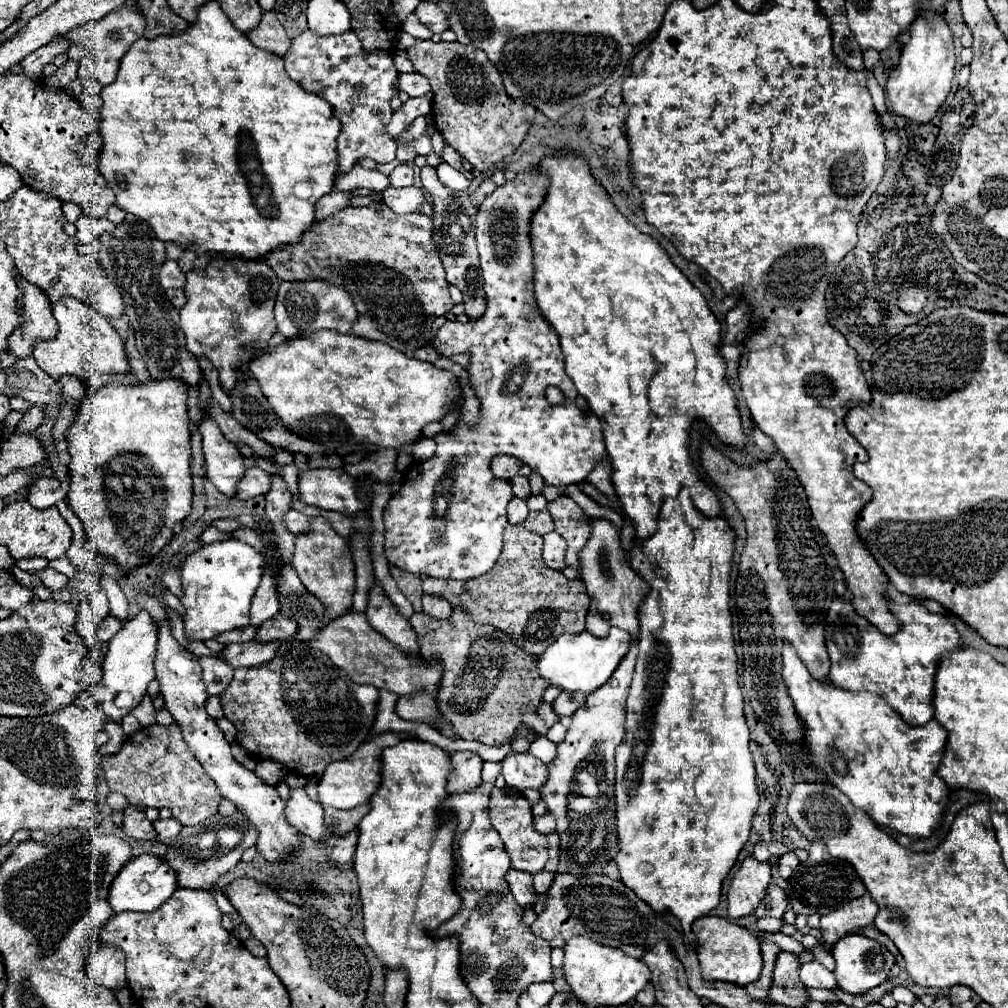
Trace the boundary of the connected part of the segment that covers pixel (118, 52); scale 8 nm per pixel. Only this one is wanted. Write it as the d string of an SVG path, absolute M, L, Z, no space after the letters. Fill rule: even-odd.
M122 6L120 10L114 10L112 14L108 14L108 18L102 18L100 22L84 24L78 30L64 34L64 38L68 38L72 44L84 44L86 48L94 50L94 62L96 62L94 76L102 86L108 86L116 80L116 72L118 72L122 56L126 54L130 44L136 42L142 34L144 34L144 18L140 18L140 14L134 10L134 6L132 8Z

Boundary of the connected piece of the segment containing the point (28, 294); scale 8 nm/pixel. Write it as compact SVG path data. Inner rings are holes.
M18 276L18 282L20 290L24 292L24 322L8 338L8 350L16 358L26 358L32 356L38 342L52 340L56 336L58 322L52 316L52 306L44 292L22 276Z

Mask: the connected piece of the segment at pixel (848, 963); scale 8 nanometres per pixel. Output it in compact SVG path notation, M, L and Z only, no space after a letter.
M848 934L840 938L832 948L832 956L836 960L834 976L840 982L840 988L848 994L864 994L870 988L880 986L884 980L888 980L888 974L894 966L894 956L888 952L888 948L862 934Z

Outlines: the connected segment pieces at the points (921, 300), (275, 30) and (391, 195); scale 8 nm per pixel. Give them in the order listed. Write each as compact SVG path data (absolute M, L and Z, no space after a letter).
M916 286L900 290L898 308L902 312L906 312L906 314L918 314L918 312L922 312L924 306L926 306L926 302L928 302L928 296L920 288L916 288Z
M264 12L260 26L256 30L252 30L248 34L248 38L256 48L276 54L280 58L284 58L284 54L288 52L288 46L290 46L290 38L288 38L286 30L282 28L282 24L276 20L274 12Z
M408 186L408 188L388 188L388 190L384 190L382 202L390 210L394 210L396 214L410 214L410 212L420 212L426 198L424 198L424 192L420 188Z

